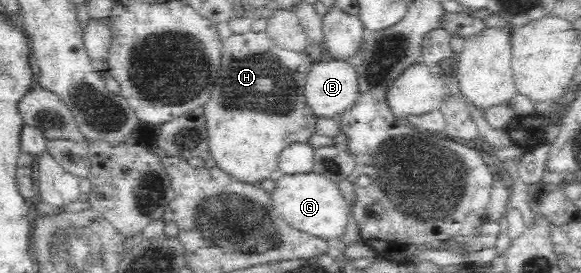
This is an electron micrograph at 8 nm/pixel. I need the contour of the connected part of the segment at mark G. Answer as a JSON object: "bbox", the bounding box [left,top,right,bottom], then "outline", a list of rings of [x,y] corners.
{"bbox":[270,173,349,245],"outline":[[[284,173],[275,180],[270,198],[273,210],[300,232],[327,239],[327,242],[334,245],[337,245],[345,232],[349,202],[343,197],[337,184],[318,173],[293,175]]]}

